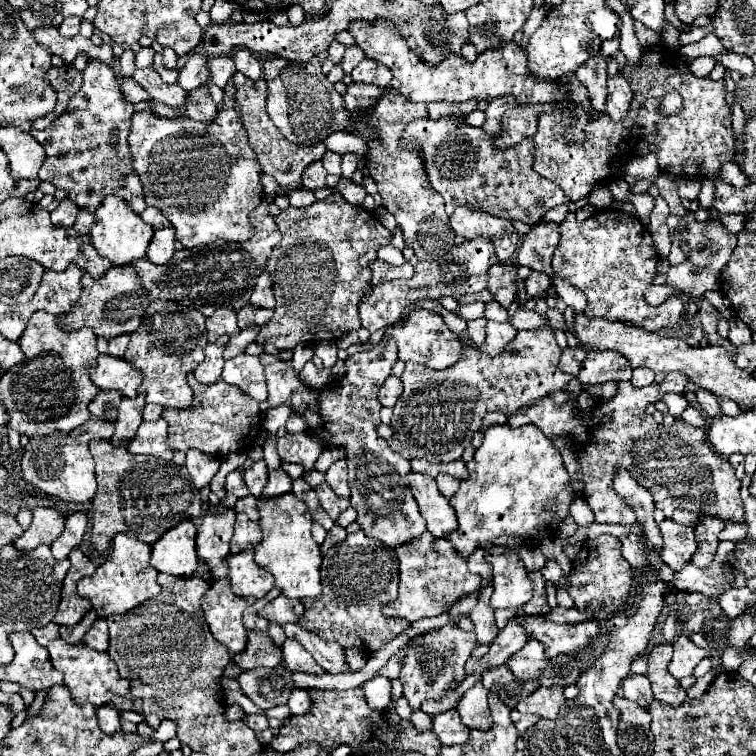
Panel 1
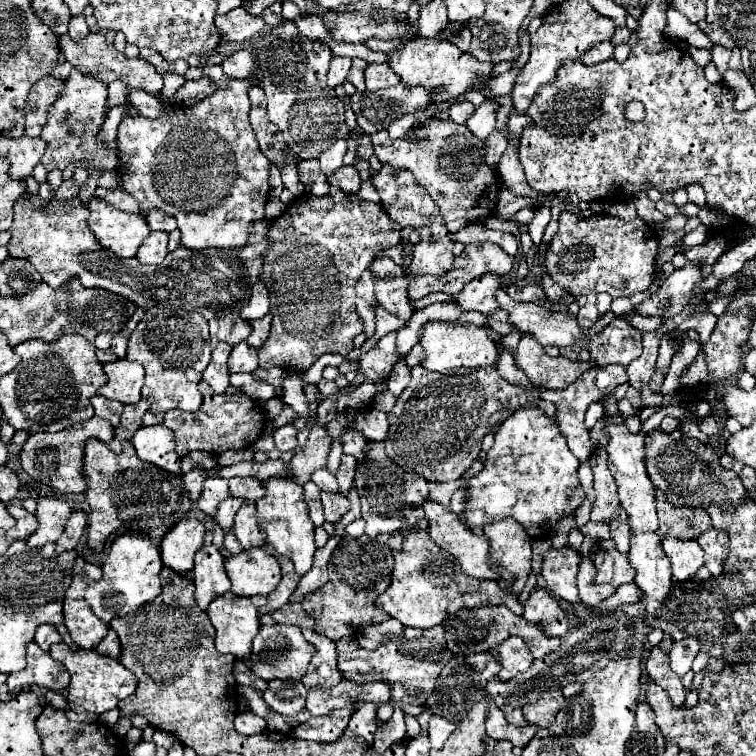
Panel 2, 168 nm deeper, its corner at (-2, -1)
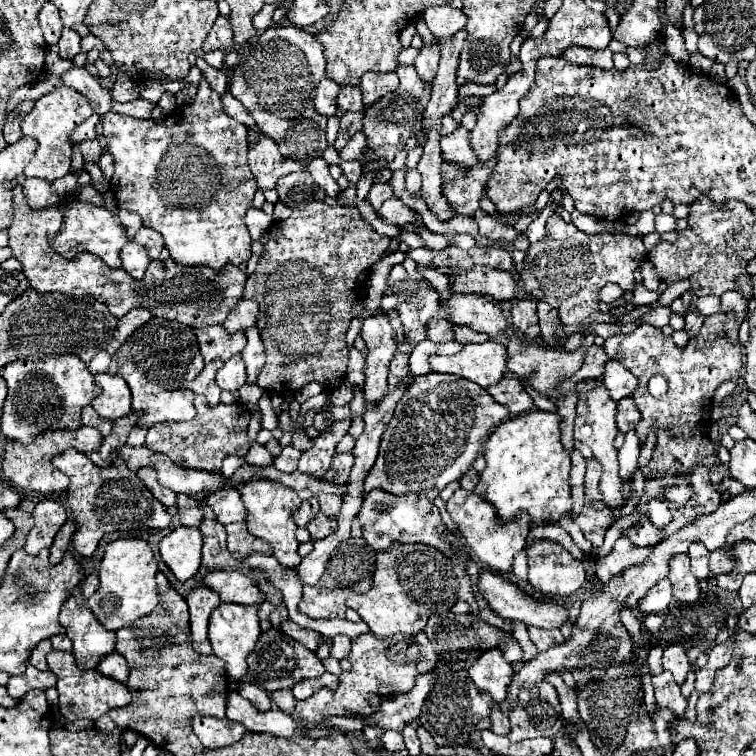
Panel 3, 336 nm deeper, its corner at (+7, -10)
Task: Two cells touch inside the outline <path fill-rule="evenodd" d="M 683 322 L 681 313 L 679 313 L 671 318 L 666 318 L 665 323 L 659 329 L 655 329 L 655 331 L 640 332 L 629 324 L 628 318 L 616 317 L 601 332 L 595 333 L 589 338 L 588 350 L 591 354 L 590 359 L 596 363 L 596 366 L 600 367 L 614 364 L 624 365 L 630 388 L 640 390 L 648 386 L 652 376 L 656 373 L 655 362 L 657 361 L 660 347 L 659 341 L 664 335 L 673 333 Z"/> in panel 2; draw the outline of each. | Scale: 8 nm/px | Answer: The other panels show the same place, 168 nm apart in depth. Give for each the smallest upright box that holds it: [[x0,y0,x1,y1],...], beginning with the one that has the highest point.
[[625,313,683,390],[588,317,643,366]]

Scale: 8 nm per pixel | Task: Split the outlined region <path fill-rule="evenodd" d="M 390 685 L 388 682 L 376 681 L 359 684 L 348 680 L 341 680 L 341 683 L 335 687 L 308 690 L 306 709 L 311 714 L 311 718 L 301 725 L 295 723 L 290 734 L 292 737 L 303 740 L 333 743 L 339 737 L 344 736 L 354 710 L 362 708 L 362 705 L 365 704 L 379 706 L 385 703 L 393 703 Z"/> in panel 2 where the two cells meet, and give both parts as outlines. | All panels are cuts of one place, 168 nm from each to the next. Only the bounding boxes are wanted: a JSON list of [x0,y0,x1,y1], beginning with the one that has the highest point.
[[306,680,393,716],[290,710,351,743]]

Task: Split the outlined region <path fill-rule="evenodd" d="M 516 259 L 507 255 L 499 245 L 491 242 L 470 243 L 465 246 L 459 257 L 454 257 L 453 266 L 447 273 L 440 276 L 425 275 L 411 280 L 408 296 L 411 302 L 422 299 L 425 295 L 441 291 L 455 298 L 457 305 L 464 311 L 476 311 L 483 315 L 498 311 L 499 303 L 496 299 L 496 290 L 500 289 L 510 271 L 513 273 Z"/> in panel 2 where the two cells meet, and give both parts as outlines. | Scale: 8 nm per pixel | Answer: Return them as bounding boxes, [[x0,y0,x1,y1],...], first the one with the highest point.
[[408,242,516,302],[455,273,504,315]]

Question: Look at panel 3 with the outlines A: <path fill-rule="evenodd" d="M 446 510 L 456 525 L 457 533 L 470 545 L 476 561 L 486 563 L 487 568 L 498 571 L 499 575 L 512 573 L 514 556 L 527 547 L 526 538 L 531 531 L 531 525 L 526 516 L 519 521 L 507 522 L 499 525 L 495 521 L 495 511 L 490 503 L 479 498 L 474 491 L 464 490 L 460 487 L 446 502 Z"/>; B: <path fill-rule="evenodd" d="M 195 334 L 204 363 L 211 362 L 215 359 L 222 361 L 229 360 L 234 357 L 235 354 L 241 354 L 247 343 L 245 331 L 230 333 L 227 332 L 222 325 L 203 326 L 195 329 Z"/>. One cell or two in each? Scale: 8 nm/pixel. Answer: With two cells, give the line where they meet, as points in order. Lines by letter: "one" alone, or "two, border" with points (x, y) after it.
A: one
B: one

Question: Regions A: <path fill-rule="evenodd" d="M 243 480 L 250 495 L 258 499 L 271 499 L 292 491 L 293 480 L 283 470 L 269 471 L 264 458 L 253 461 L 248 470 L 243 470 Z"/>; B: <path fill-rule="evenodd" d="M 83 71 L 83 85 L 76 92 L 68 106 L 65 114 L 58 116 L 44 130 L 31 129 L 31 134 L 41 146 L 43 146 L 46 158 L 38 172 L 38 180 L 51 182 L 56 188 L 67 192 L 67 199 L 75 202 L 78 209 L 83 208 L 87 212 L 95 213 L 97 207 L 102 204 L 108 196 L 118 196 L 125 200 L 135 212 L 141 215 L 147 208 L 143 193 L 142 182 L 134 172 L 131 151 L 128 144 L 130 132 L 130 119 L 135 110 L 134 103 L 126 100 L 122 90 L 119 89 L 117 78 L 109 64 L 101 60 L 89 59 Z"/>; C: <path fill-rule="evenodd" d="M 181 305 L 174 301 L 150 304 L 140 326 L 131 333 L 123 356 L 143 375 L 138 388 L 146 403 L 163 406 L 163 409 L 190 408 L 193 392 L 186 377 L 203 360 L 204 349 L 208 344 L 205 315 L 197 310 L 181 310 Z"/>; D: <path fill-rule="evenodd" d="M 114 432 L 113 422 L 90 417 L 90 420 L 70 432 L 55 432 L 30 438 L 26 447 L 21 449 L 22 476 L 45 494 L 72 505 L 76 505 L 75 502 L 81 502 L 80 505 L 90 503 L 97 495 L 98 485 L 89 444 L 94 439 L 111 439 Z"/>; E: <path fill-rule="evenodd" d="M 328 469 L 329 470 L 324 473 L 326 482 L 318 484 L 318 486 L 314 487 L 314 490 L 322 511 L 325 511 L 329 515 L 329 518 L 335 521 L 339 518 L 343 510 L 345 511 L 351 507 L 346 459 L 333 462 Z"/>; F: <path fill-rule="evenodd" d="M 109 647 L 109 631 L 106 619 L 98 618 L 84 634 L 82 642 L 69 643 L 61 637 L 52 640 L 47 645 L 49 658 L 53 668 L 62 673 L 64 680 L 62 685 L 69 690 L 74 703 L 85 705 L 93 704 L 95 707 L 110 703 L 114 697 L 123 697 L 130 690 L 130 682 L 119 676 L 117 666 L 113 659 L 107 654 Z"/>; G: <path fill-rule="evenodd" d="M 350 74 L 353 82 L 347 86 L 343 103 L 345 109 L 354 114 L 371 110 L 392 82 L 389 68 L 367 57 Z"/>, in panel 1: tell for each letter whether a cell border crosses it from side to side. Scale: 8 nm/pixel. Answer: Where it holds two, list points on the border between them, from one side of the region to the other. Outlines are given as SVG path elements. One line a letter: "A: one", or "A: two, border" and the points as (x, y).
A: two, border (270, 471), (267, 474), (266, 483), (261, 490), (260, 498)
B: one
C: one
D: one
E: two, border (326, 480), (326, 483), (338, 495), (349, 499)
F: two, border (82, 643), (97, 650), (105, 651)
G: two, border (353, 82), (371, 83), (385, 89)

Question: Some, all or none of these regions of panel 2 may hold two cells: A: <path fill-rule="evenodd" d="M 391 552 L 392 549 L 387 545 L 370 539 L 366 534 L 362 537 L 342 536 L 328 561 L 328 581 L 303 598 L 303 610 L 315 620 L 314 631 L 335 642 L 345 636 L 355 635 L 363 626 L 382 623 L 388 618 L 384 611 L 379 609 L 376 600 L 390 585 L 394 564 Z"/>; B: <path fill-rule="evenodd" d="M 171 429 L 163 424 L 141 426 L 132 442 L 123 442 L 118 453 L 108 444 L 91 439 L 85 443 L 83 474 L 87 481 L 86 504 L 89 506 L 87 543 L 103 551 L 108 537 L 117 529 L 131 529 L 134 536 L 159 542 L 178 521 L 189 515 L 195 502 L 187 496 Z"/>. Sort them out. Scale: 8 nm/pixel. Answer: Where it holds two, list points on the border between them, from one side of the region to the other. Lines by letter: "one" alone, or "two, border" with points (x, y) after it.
A: one
B: two, border (132, 442), (136, 454), (142, 460), (166, 471), (180, 474)

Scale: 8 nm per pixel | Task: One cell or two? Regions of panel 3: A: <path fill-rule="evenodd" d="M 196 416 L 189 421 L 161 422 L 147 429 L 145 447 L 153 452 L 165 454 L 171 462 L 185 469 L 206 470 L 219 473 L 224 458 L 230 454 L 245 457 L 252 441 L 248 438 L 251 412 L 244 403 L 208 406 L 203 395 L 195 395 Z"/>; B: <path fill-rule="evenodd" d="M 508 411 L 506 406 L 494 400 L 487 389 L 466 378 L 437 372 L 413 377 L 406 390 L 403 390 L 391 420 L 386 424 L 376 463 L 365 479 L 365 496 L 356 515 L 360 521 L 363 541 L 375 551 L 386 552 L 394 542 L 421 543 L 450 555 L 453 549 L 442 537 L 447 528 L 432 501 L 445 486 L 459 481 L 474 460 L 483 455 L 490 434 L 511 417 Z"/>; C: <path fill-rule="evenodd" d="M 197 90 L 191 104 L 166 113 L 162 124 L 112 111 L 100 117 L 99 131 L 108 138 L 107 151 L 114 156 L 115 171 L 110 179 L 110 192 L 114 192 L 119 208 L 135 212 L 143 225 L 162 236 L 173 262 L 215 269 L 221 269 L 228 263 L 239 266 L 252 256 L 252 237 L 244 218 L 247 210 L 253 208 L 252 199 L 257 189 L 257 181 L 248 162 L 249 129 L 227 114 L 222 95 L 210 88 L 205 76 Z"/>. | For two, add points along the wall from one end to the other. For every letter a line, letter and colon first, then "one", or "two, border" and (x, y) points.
A: one
B: two, border (365, 493), (376, 487), (391, 493), (414, 491), (431, 501)
C: one

